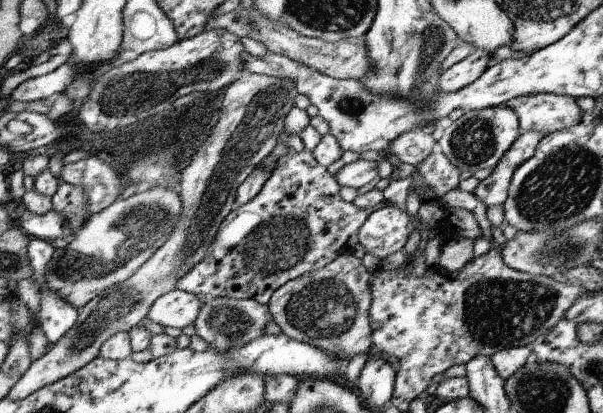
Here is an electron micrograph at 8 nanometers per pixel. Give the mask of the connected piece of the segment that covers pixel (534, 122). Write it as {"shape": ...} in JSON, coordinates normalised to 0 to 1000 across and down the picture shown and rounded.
{"shape":[[[924,228],[861,232],[841,245],[834,257],[846,259],[857,276],[862,322],[897,320],[899,324],[909,324],[934,310],[955,305],[964,298],[967,274],[947,232],[925,232]]]}

